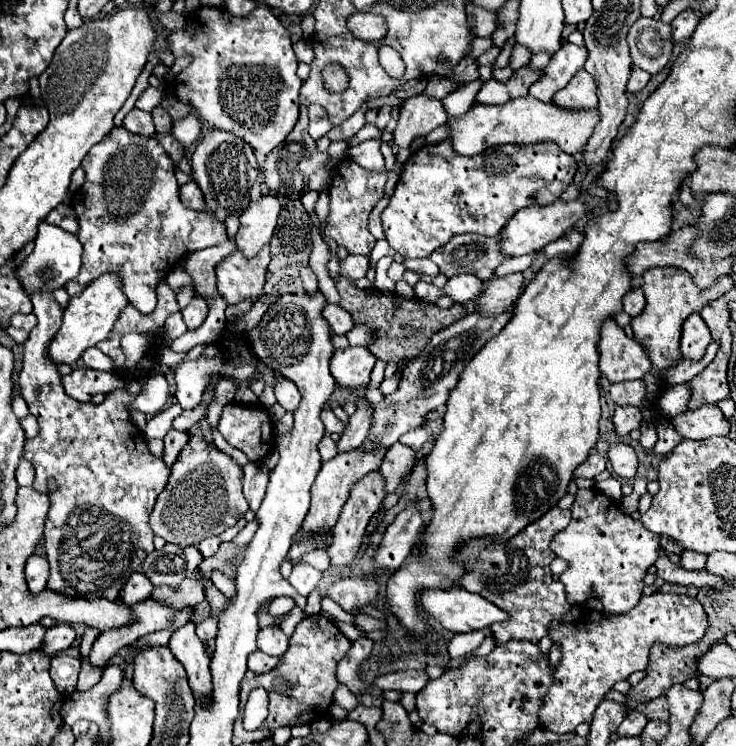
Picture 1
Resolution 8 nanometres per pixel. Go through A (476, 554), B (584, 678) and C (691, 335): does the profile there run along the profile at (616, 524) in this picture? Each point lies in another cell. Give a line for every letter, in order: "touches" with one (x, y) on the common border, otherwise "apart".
A: touches (558, 532)
B: touches (622, 613)
C: apart

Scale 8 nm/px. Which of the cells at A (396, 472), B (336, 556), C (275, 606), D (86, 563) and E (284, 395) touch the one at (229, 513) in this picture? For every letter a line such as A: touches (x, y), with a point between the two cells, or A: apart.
A: apart
B: apart
C: apart
D: touches (155, 503)
E: apart

